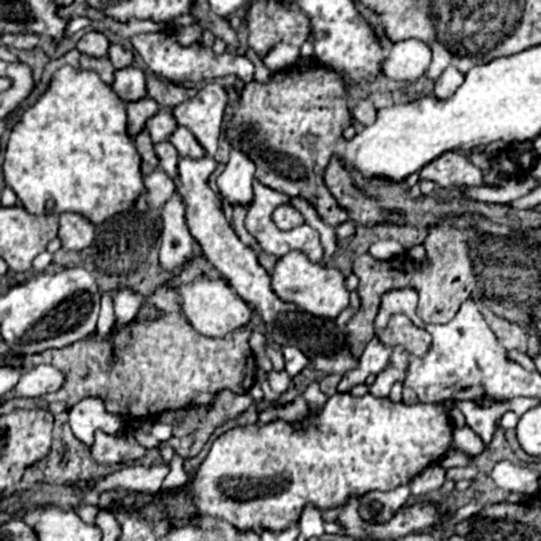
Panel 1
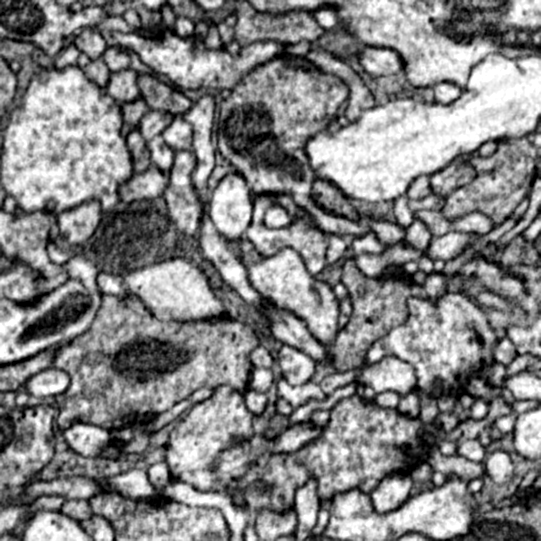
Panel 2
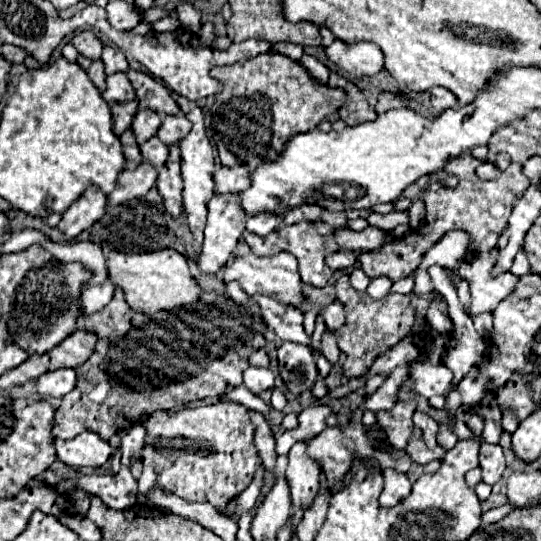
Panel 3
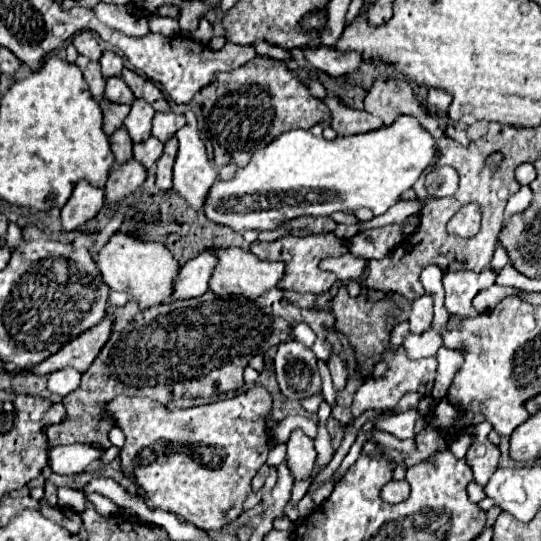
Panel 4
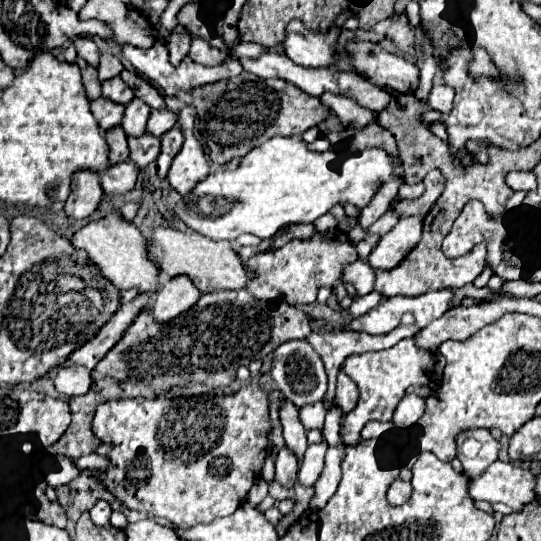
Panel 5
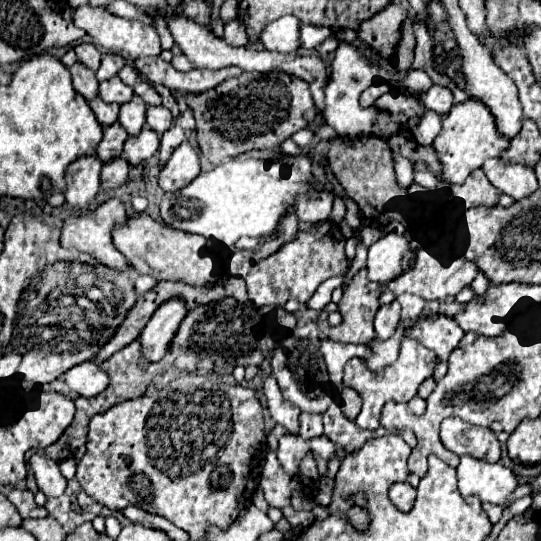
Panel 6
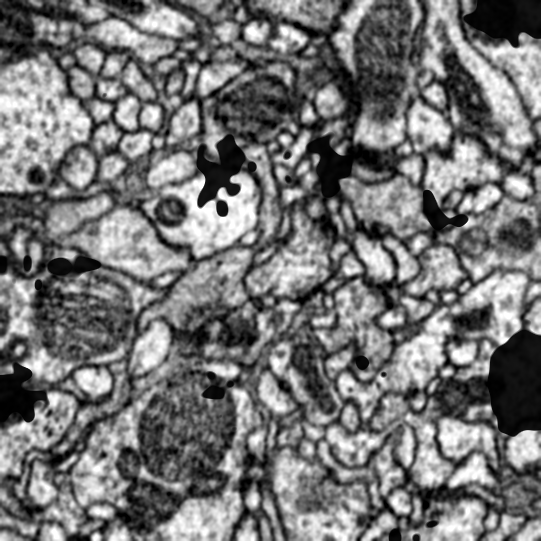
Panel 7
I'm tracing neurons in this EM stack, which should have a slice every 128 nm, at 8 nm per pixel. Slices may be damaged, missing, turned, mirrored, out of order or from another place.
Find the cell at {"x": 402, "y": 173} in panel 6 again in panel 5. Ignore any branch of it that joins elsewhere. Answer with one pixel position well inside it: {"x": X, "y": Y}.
{"x": 368, "y": 217}

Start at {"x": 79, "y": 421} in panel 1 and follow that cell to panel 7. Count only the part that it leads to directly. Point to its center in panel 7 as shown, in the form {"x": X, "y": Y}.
{"x": 42, "y": 490}

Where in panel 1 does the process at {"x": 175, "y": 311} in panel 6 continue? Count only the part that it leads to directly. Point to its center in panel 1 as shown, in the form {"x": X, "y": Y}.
{"x": 236, "y": 182}

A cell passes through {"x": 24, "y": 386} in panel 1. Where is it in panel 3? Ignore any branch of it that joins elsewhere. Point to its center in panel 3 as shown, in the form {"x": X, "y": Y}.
{"x": 59, "y": 383}

